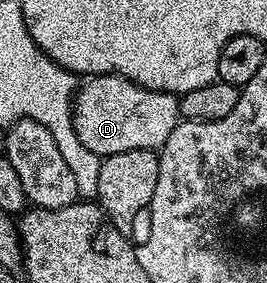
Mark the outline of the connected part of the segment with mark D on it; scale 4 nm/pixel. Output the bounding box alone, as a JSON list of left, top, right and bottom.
[73,75,180,157]

